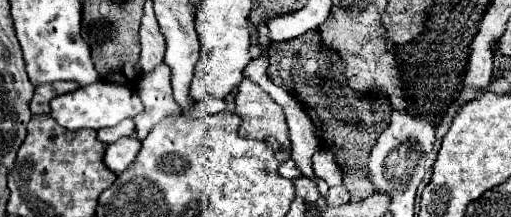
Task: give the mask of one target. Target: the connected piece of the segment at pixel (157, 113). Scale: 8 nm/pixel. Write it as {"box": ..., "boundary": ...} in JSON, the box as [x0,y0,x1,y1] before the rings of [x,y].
{"box":[133,62,179,140],"boundary":[[[165,62],[155,66],[139,80],[139,98],[145,104],[145,110],[133,120],[139,140],[143,140],[157,122],[179,112],[171,94],[171,68]]]}

